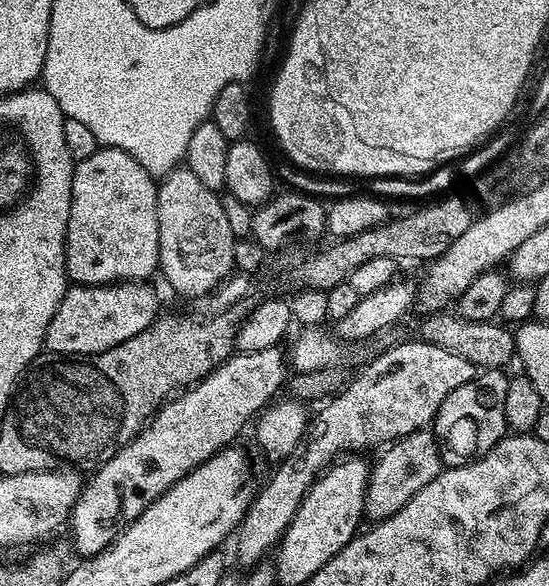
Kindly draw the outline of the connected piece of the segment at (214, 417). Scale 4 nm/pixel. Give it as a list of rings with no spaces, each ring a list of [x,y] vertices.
[[[281,346],[269,347],[263,351],[234,353],[201,382],[167,402],[133,442],[122,447],[109,461],[101,464],[90,479],[88,477],[85,480],[68,520],[68,529],[72,531],[74,547],[80,553],[79,556],[97,555],[113,542],[122,528],[138,517],[147,505],[158,499],[176,480],[182,479],[216,452],[231,446],[237,440],[234,438],[245,429],[246,422],[250,418],[253,420],[275,398],[273,395],[281,387],[283,390],[288,379],[286,371],[288,372],[288,355]]]

